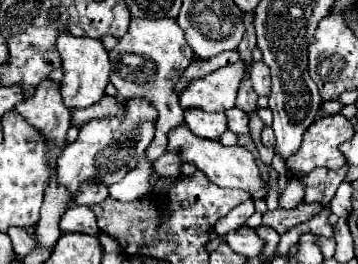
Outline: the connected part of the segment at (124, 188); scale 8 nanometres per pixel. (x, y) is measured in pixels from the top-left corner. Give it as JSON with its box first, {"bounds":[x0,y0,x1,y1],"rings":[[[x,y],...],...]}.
{"bounds":[109,156,155,202],"rings":[[[143,156],[137,162],[137,166],[133,168],[133,172],[129,172],[129,176],[125,176],[121,182],[109,186],[109,196],[119,202],[129,202],[129,200],[149,194],[153,190],[153,184],[155,184],[155,180],[153,180],[153,172],[151,172],[151,162],[147,162],[147,158]]]}

